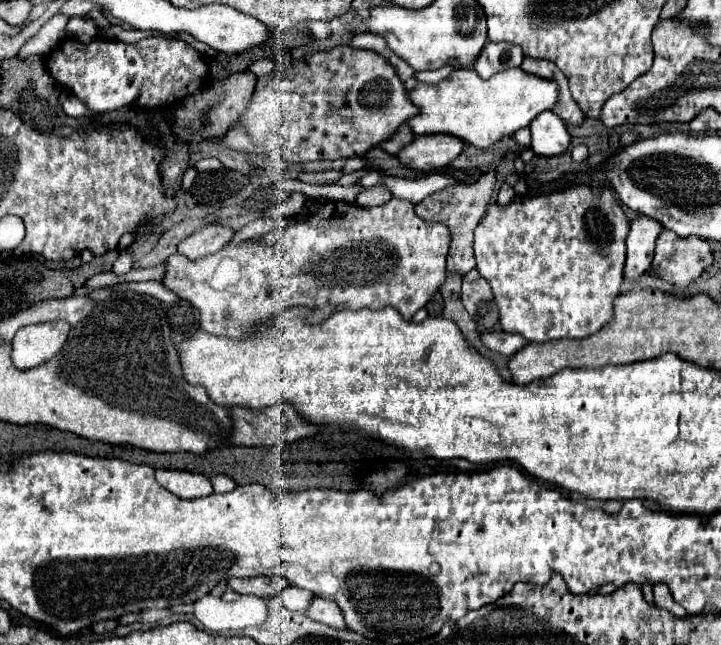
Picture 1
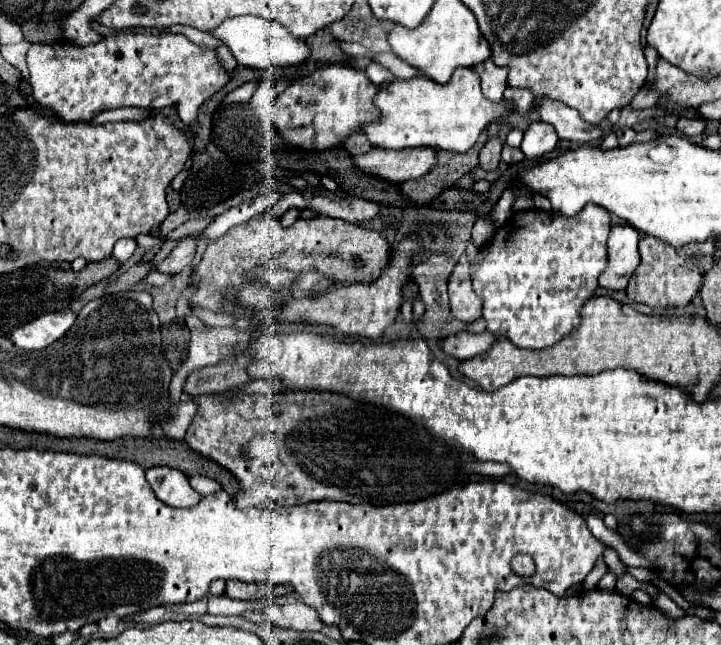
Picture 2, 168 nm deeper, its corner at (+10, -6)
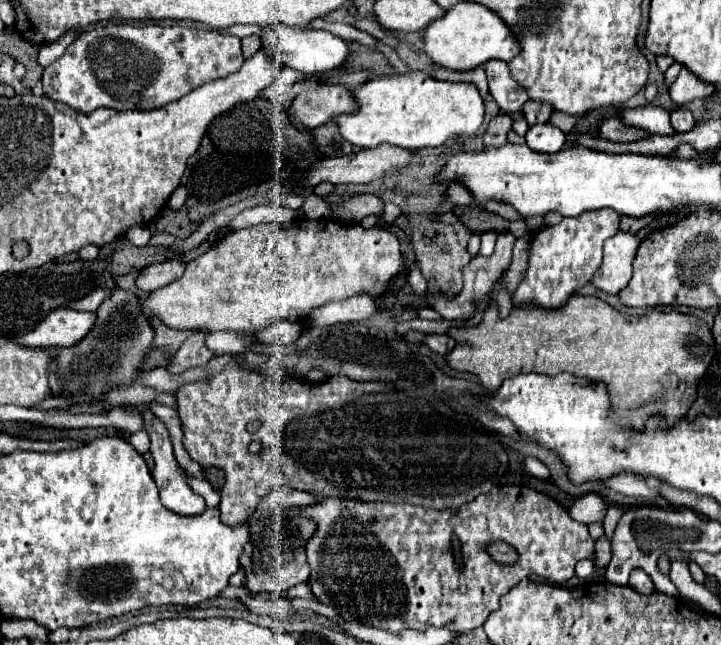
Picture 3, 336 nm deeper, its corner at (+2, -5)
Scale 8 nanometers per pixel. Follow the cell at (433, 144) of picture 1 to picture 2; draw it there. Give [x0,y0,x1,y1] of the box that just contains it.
[355,147,437,183]

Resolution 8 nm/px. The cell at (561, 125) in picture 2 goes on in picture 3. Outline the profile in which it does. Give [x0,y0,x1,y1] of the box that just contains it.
[599,118,651,142]

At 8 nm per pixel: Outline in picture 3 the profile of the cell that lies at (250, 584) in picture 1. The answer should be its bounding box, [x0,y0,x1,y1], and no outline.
[239,486,319,594]

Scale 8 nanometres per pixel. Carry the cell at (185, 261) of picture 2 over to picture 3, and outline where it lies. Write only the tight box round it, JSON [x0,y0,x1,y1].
[135,260,185,292]

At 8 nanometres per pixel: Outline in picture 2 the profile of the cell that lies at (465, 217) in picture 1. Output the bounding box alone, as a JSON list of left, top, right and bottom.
[479,139,501,171]

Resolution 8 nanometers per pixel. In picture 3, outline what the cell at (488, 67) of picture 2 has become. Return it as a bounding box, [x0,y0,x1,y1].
[485,60,529,110]

